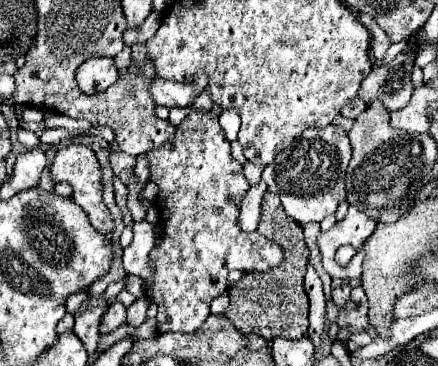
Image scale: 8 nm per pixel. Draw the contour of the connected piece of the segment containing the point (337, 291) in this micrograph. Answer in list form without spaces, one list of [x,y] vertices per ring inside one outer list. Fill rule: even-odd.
[[[340,284],[340,286],[336,286],[334,290],[332,290],[332,300],[334,300],[334,304],[336,306],[344,306],[344,302],[348,300],[348,296],[350,296],[350,284]]]

